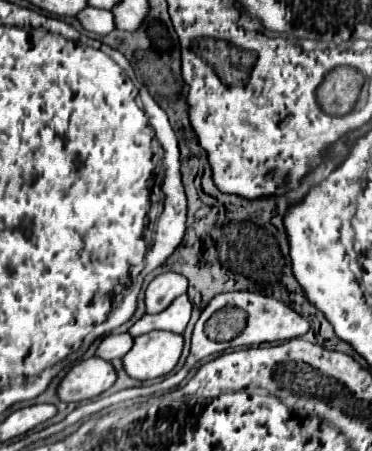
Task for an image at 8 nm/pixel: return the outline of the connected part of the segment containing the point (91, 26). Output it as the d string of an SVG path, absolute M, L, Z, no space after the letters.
M83 8L83 12L79 12L77 20L81 22L81 26L89 32L95 34L109 34L115 24L113 24L113 14L109 10L99 10L99 8Z

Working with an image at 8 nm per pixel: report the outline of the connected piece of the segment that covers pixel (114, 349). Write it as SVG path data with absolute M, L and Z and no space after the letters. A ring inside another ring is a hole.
M115 332L101 340L101 344L95 350L95 356L111 362L115 358L123 358L125 352L131 350L131 346L133 346L133 338L127 332Z

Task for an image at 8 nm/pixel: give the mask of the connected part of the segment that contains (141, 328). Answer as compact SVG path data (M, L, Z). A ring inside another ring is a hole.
M183 294L183 296L175 298L171 302L171 306L167 310L163 310L161 314L145 314L141 320L137 320L129 328L129 334L133 338L147 334L151 330L167 330L167 332L181 334L189 322L189 318L191 318L191 302L187 298L187 294Z

